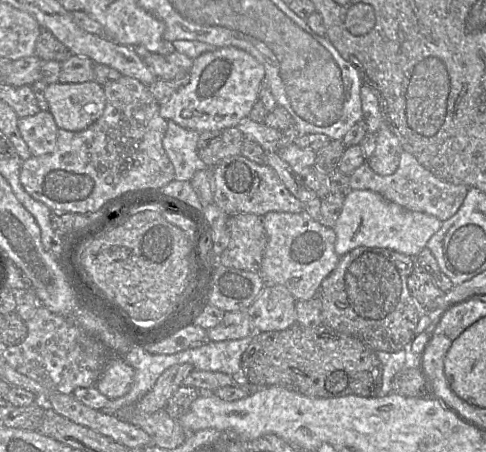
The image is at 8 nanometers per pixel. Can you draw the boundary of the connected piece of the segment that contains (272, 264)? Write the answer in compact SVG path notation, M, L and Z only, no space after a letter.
M268 212L261 219L267 243L259 273L265 284L285 286L296 301L317 297L322 281L334 270L340 259L335 252L334 229L303 212Z

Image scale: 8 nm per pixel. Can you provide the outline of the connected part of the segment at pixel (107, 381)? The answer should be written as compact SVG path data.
M113 357L107 362L95 386L107 398L116 399L130 390L133 379L134 369L124 357Z

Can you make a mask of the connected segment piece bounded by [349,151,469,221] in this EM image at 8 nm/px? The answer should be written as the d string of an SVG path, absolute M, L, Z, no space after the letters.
M406 151L400 155L397 170L388 176L376 174L365 162L349 175L350 190L370 190L385 200L402 208L435 216L441 221L451 218L459 210L467 195L469 187L442 181L424 168L416 158Z

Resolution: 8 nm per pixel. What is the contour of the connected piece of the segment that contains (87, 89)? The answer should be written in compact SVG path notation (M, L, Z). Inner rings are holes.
M95 81L52 83L46 86L44 96L57 127L72 132L90 127L106 105L103 86Z

